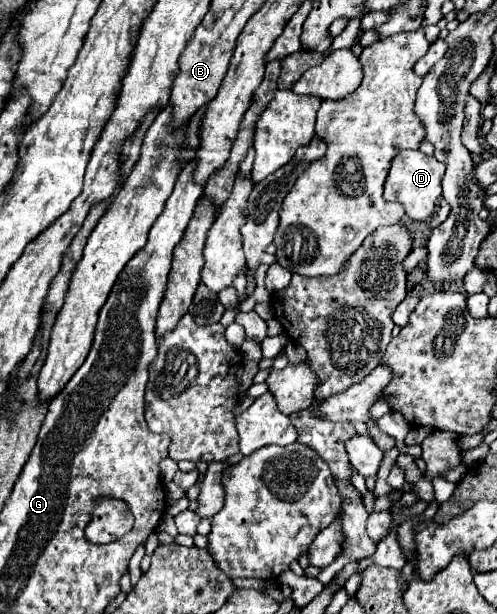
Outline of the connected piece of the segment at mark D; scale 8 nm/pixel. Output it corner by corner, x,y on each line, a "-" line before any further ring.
404,150
392,160
392,168
384,186
384,200
400,202
406,210
406,216
412,220
426,220
436,210
436,200
442,194
442,176
446,166
434,156
426,156
420,150

